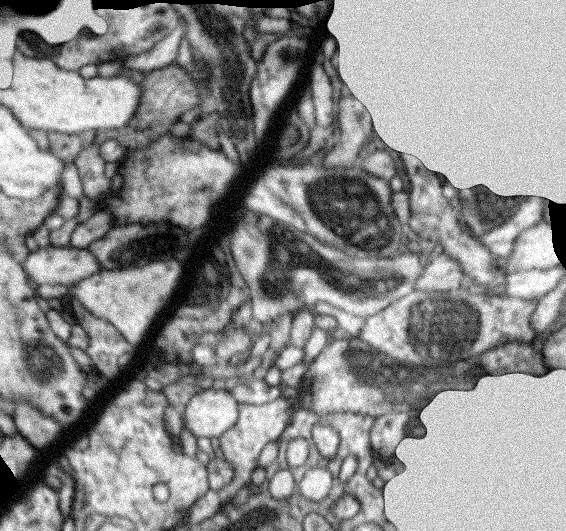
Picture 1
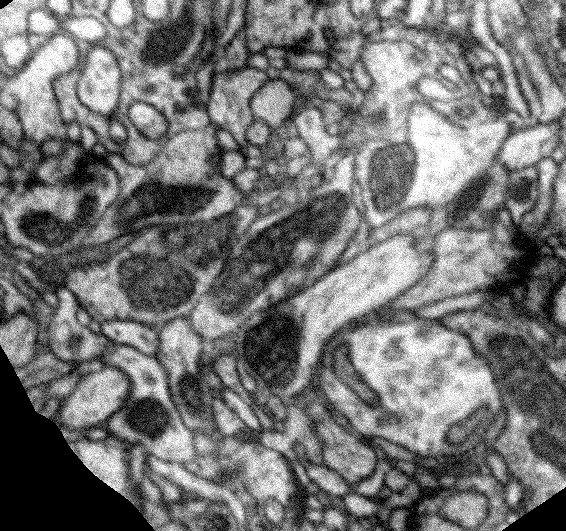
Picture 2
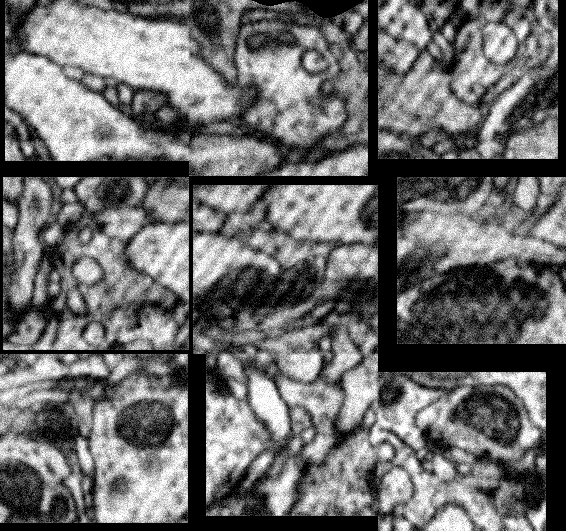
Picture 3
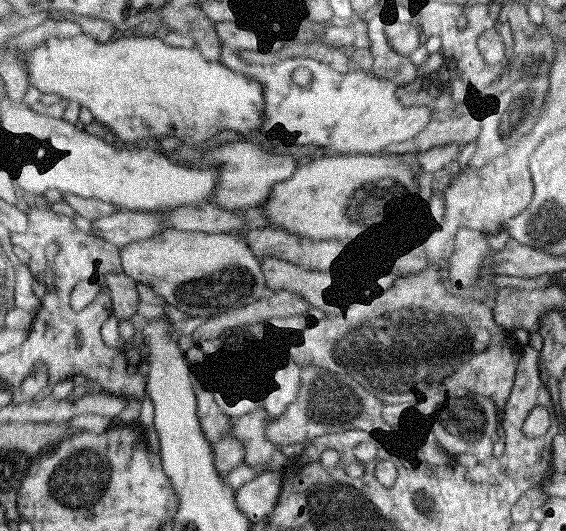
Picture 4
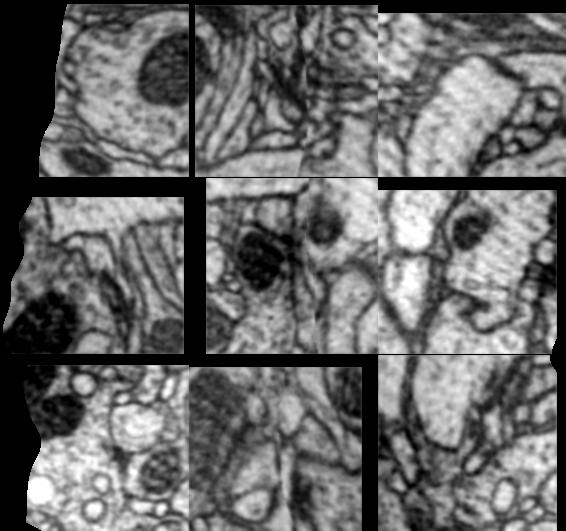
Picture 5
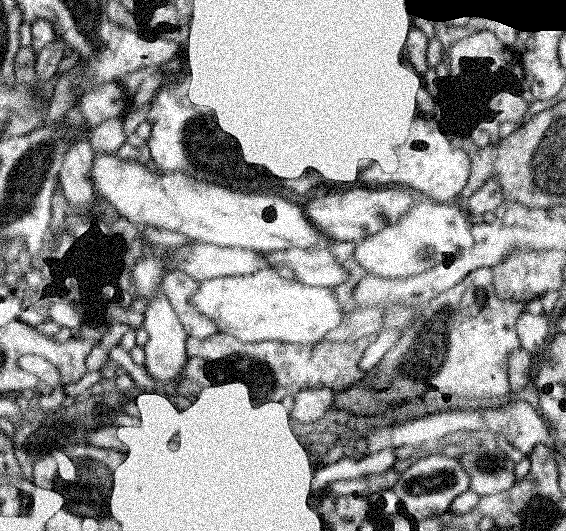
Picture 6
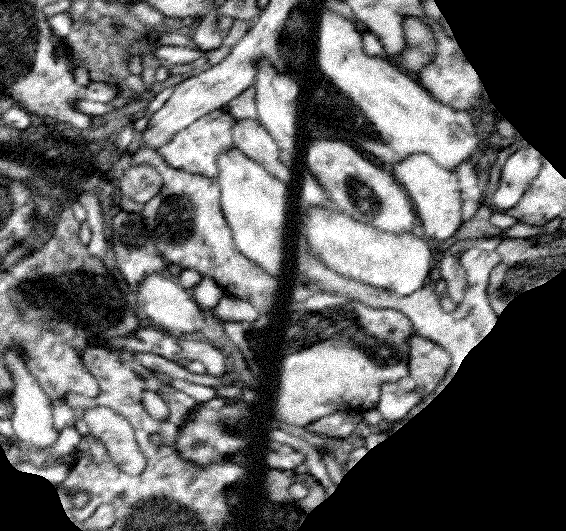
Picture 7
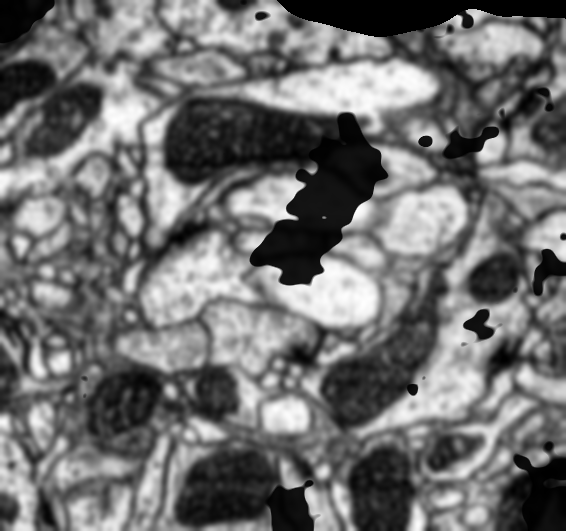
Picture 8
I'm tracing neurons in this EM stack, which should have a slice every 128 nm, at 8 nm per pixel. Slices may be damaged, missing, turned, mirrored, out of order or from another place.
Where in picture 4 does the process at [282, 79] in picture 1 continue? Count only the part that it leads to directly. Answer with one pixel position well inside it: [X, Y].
[346, 112]

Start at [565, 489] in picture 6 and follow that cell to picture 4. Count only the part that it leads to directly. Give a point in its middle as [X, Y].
[561, 456]

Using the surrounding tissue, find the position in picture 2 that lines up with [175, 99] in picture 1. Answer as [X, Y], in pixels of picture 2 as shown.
[553, 317]

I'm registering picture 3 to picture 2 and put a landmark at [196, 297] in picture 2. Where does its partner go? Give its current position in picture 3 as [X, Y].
[494, 269]

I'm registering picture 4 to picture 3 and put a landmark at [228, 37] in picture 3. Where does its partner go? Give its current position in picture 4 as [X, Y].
[202, 36]

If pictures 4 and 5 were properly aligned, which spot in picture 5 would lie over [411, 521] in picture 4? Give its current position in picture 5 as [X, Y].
[53, 393]

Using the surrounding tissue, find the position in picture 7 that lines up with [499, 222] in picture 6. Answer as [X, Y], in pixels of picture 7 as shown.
[446, 292]

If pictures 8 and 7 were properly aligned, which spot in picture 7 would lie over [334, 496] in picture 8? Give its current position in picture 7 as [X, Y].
[173, 403]

